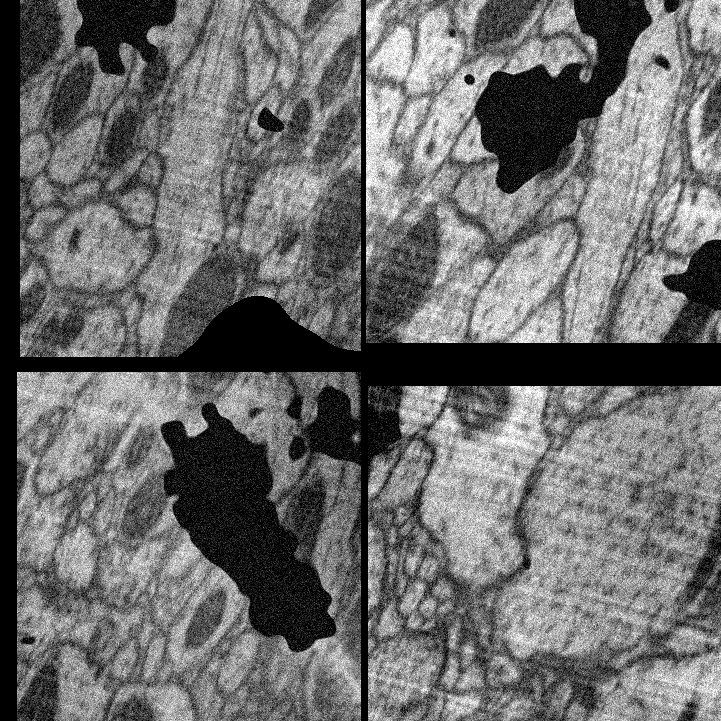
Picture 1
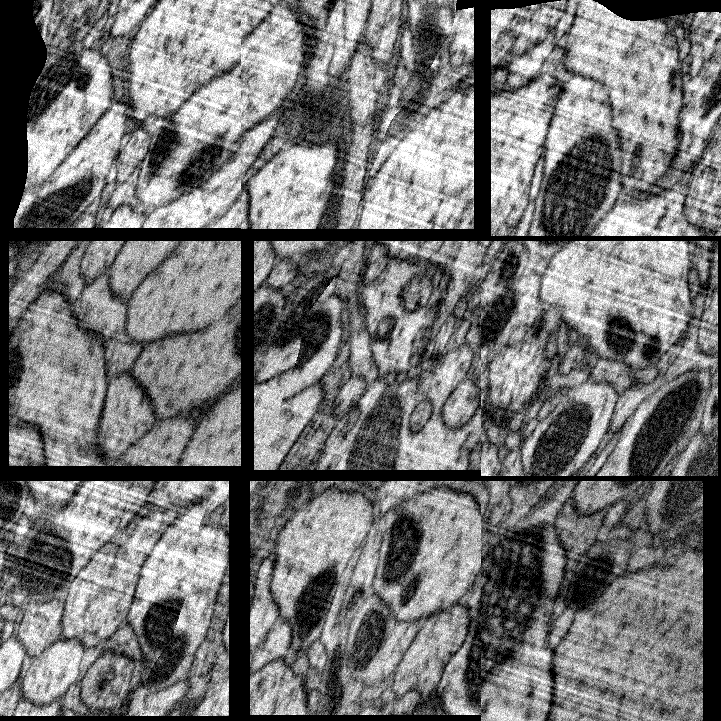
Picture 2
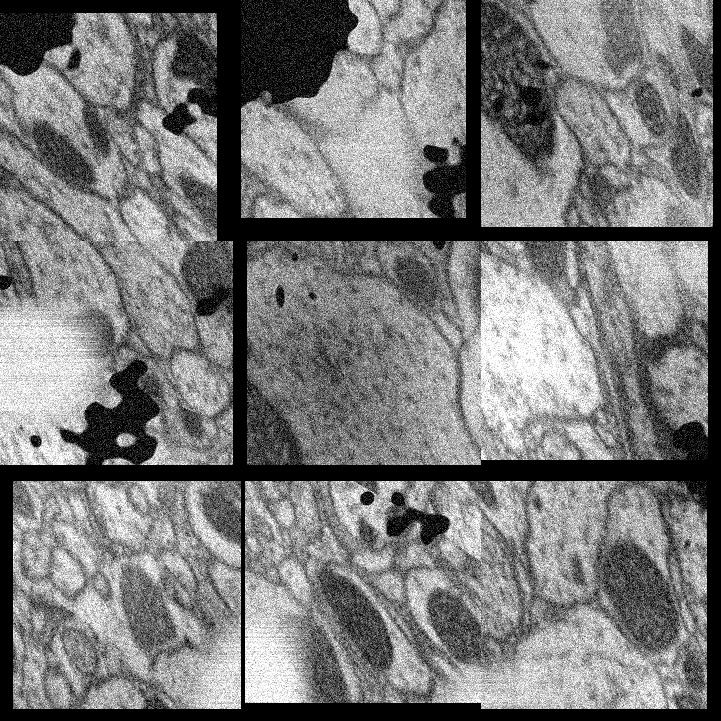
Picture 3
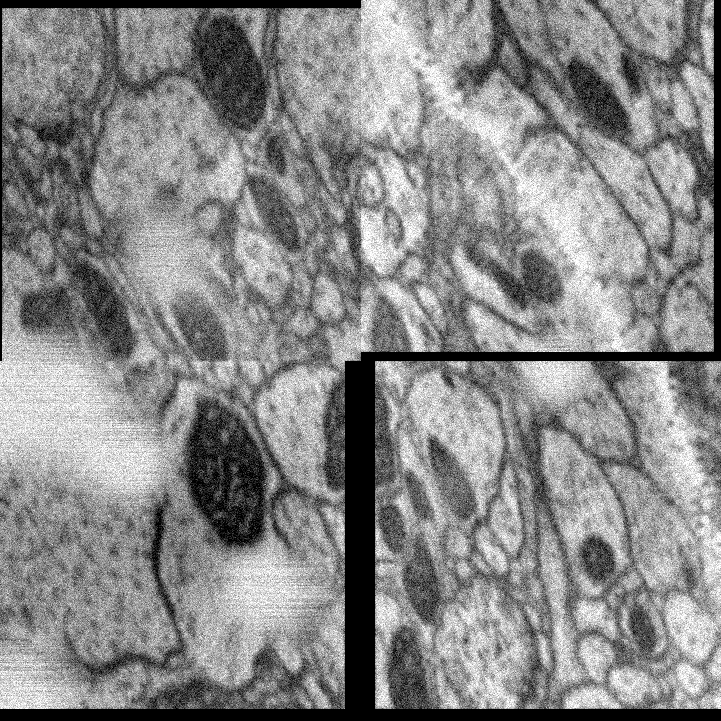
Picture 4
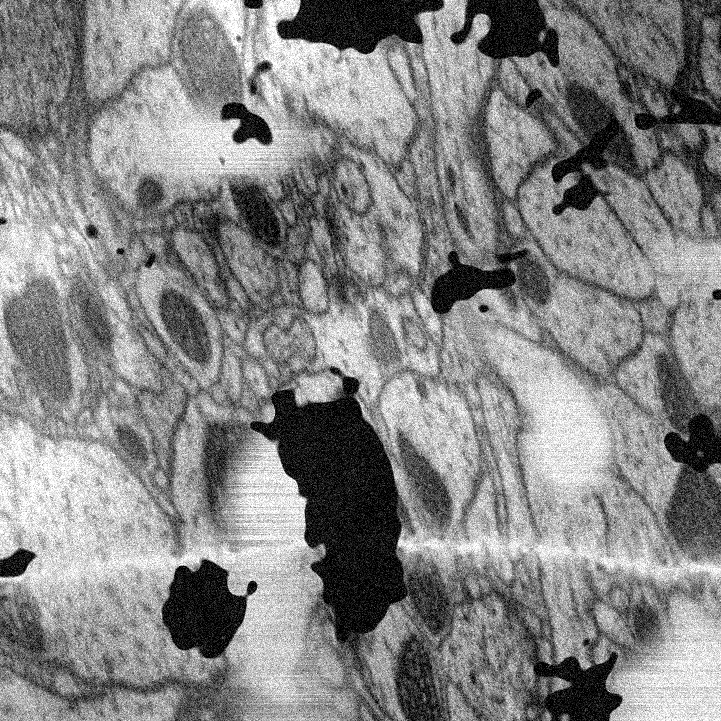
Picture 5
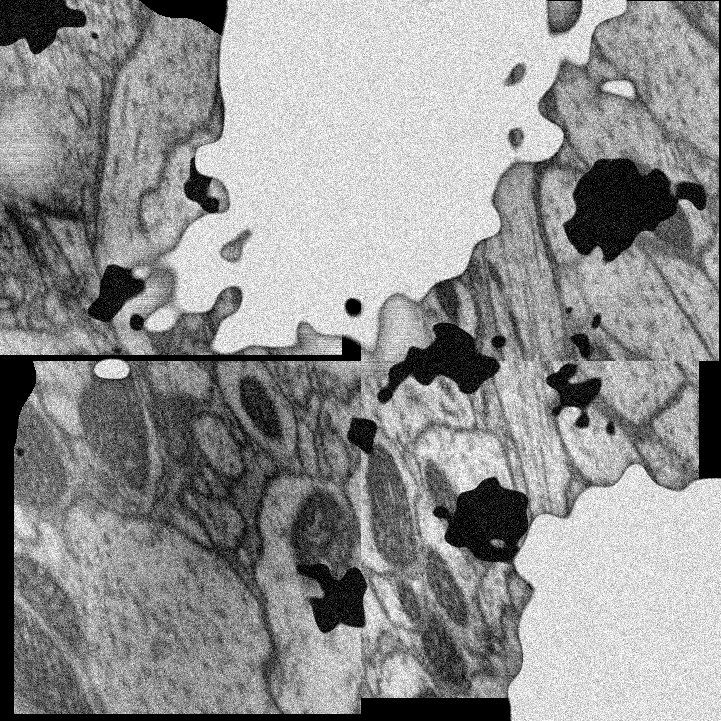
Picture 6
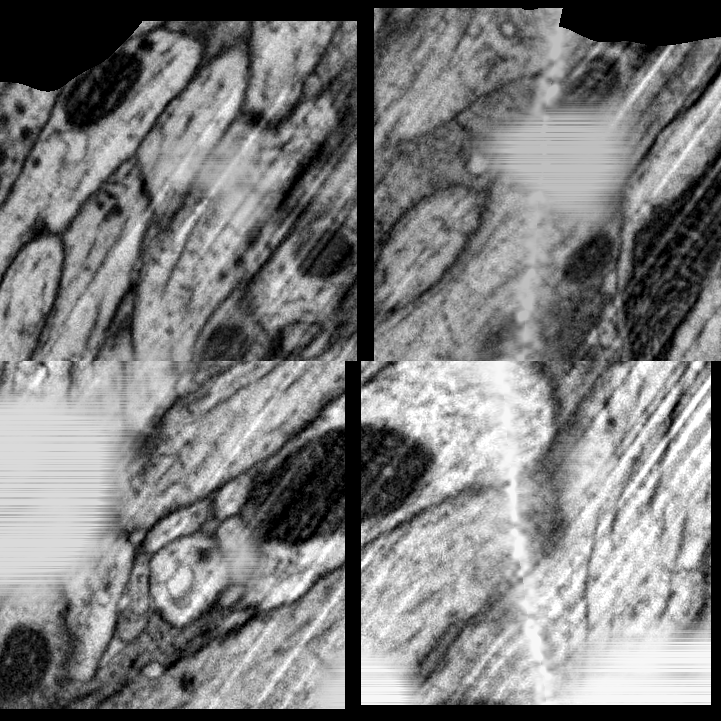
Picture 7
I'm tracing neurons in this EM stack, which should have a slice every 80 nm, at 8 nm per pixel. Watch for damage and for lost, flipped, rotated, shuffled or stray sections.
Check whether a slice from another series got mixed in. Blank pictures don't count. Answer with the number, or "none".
7

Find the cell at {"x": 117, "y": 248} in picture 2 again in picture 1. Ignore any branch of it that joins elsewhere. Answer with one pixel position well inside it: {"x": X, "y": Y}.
{"x": 439, "y": 49}

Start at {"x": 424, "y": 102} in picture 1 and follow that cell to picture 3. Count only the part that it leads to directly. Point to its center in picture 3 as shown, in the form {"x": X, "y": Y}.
{"x": 415, "y": 20}

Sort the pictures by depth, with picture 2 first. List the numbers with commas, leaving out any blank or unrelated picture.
2, 3, 4, 5, 6, 1

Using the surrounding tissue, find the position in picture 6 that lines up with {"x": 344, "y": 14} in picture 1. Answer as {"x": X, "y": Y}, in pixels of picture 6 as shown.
{"x": 436, "y": 527}

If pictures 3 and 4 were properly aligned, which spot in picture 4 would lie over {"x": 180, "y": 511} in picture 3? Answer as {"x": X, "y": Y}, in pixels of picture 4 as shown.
{"x": 438, "y": 248}

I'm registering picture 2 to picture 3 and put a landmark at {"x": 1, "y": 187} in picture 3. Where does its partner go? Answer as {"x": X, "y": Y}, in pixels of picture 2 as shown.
{"x": 244, "y": 191}

